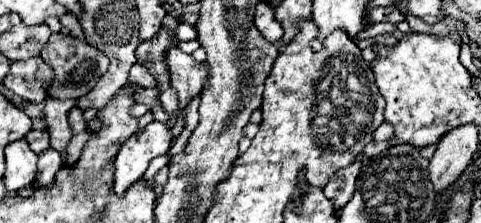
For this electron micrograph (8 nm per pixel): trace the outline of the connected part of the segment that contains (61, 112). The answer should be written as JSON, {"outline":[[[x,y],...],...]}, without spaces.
{"outline":[[[45,100],[45,116],[47,116],[47,132],[51,136],[51,148],[63,154],[63,164],[65,164],[65,150],[69,146],[69,140],[73,132],[69,130],[67,122],[67,112],[75,106],[75,100]]]}

